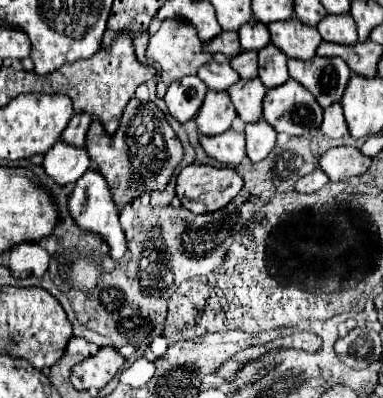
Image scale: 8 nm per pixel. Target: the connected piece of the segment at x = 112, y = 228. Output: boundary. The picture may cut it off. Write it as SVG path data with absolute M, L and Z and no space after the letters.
M89 169L89 171L75 183L75 189L73 189L73 193L69 195L69 201L67 201L67 209L69 209L69 215L73 217L73 221L77 223L79 229L89 231L89 233L95 233L95 235L99 235L103 241L107 241L111 259L121 259L121 257L123 257L123 253L127 251L125 233L123 233L121 225L119 225L119 215L117 215L117 209L115 209L111 191L107 189L105 179L103 179L95 169Z

